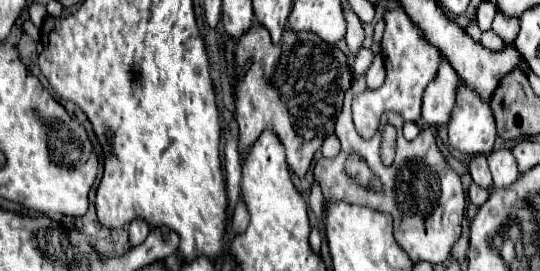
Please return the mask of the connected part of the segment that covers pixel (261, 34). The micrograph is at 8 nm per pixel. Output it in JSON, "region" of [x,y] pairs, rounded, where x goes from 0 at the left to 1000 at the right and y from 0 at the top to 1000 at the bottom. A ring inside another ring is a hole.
{"region":[[[465,100],[465,114],[443,144],[439,188],[469,218],[457,284],[435,336],[446,565],[476,520],[487,476],[502,469],[528,535],[539,631],[565,653],[598,520],[620,491],[624,380],[635,387],[635,358],[650,321],[650,255],[639,196],[580,122],[539,107],[524,122],[520,166],[506,166],[491,100]]]}

